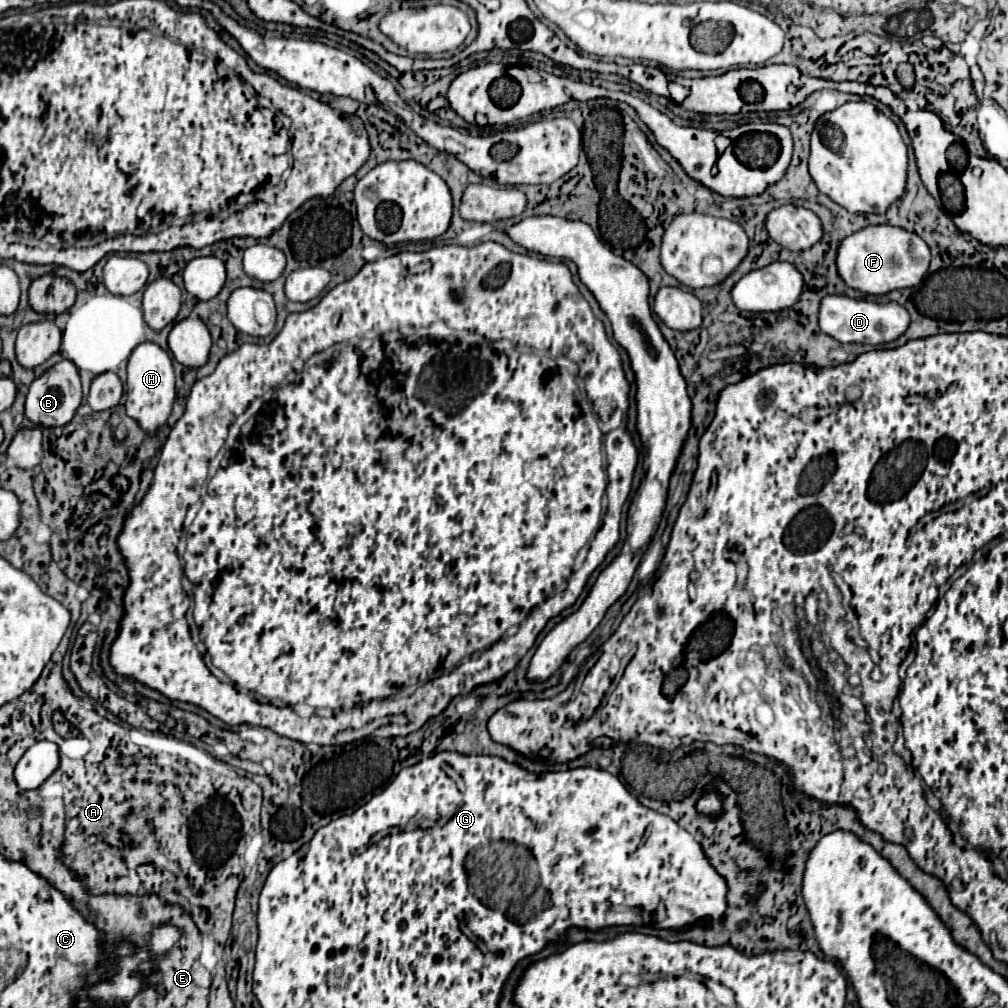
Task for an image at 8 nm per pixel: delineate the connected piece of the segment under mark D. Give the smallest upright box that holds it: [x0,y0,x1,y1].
[819,295,911,345]

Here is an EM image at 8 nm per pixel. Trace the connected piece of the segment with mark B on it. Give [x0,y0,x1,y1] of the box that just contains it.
[25,359,83,427]

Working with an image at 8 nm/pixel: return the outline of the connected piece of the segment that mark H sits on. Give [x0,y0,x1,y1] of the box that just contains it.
[125,343,175,435]

